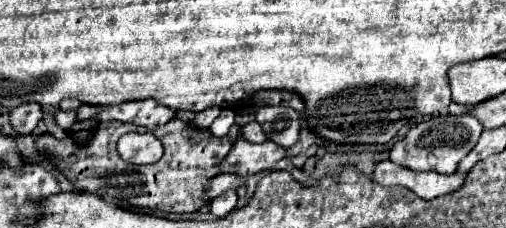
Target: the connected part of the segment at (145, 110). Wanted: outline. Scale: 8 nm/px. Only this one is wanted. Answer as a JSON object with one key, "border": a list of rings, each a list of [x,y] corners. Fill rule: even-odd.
{"border":[[[140,100],[140,102],[126,102],[120,106],[104,106],[100,108],[98,120],[120,120],[130,122],[134,126],[144,126],[148,130],[154,130],[156,126],[162,126],[164,122],[174,118],[174,110],[164,108],[162,104],[154,100]]]}

